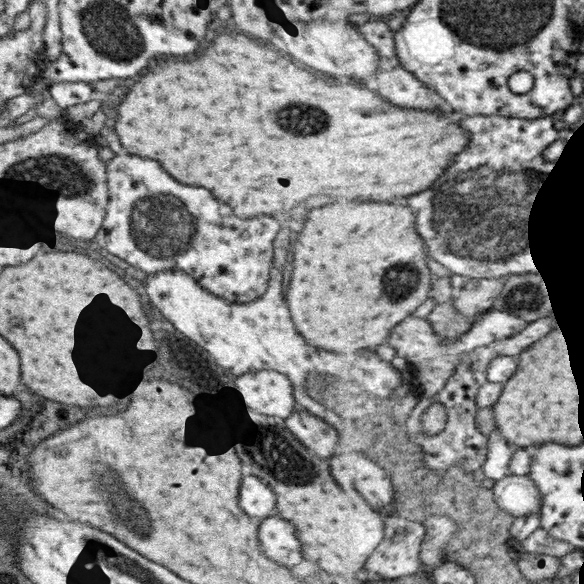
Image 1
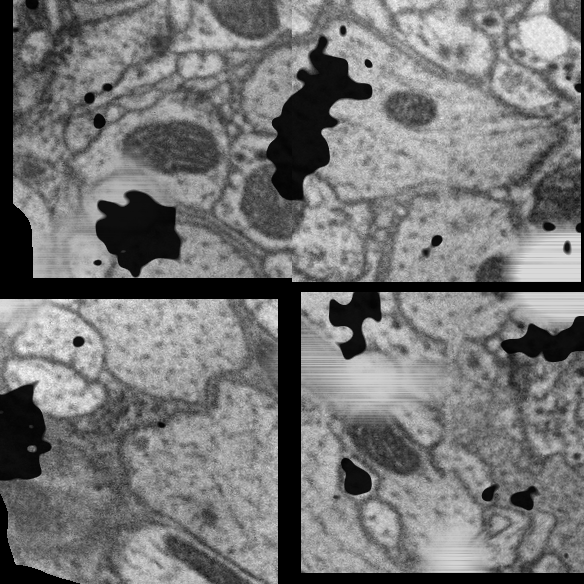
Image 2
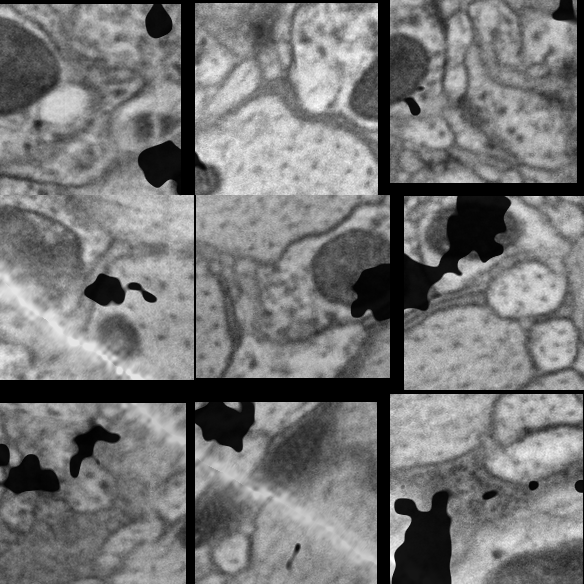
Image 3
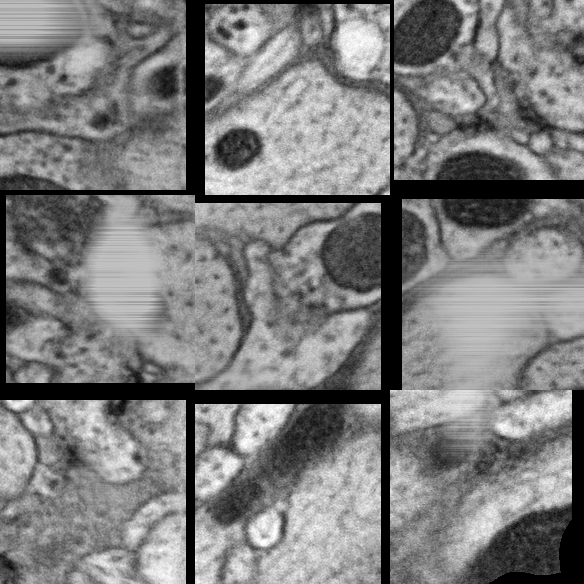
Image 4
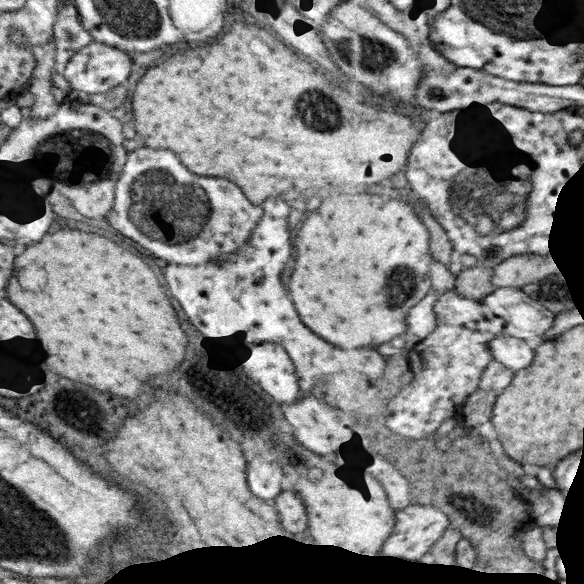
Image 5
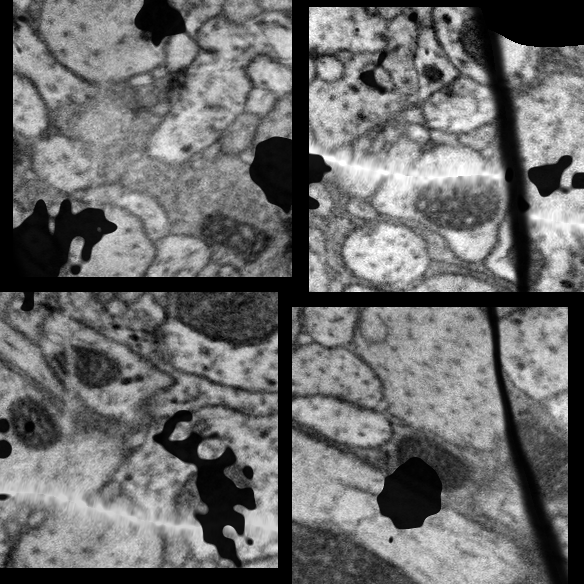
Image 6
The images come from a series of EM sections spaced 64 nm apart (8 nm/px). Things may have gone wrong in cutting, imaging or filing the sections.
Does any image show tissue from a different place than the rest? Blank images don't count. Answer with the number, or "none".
none

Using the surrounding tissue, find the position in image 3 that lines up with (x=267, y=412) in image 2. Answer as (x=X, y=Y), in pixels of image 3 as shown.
(x=318, y=482)

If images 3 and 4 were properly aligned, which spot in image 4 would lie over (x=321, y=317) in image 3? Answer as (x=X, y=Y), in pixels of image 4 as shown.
(x=331, y=301)

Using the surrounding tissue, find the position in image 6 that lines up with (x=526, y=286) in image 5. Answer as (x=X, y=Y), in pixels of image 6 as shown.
(x=286, y=12)

